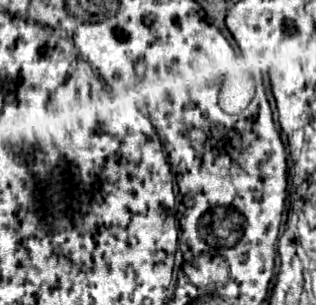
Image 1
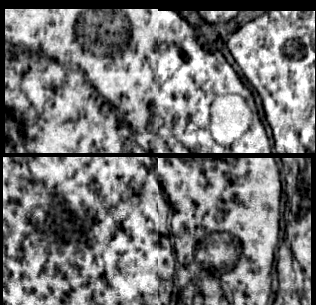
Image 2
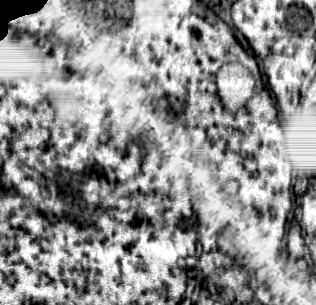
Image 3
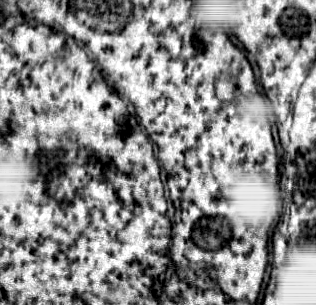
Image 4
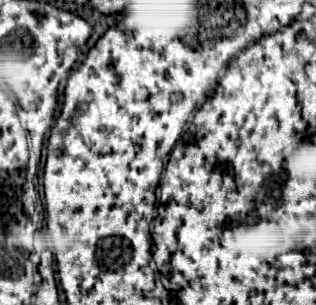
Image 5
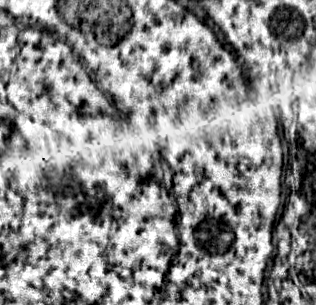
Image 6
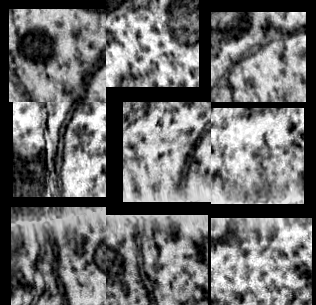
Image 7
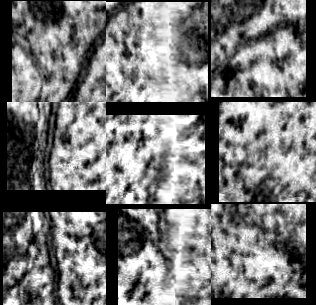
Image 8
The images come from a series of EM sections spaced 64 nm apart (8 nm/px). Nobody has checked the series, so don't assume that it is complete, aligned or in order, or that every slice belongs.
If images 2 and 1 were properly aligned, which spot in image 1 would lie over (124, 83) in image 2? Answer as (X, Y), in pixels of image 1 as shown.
(112, 52)

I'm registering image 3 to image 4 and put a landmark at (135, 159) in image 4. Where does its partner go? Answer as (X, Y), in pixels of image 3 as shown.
(158, 173)

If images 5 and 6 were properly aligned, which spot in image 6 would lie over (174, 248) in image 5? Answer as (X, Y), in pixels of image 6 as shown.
(155, 231)

